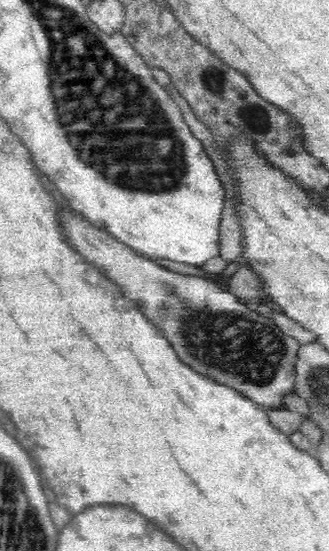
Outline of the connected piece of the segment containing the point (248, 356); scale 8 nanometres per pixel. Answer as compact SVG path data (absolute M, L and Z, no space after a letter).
M61 204L62 232L68 237L69 243L89 261L99 268L108 279L113 279L121 291L137 302L143 313L151 320L151 323L161 328L163 335L171 341L177 355L183 359L183 363L191 365L195 371L223 383L229 387L235 387L247 398L260 406L269 405L272 409L279 408L281 399L285 393L293 393L293 385L296 379L296 361L300 343L297 339L287 335L276 323L274 318L268 318L251 312L241 300L219 288L215 282L201 277L177 273L147 256L139 255L131 247L119 240L112 238L103 230L99 230L85 220L80 214L72 214L67 206Z

